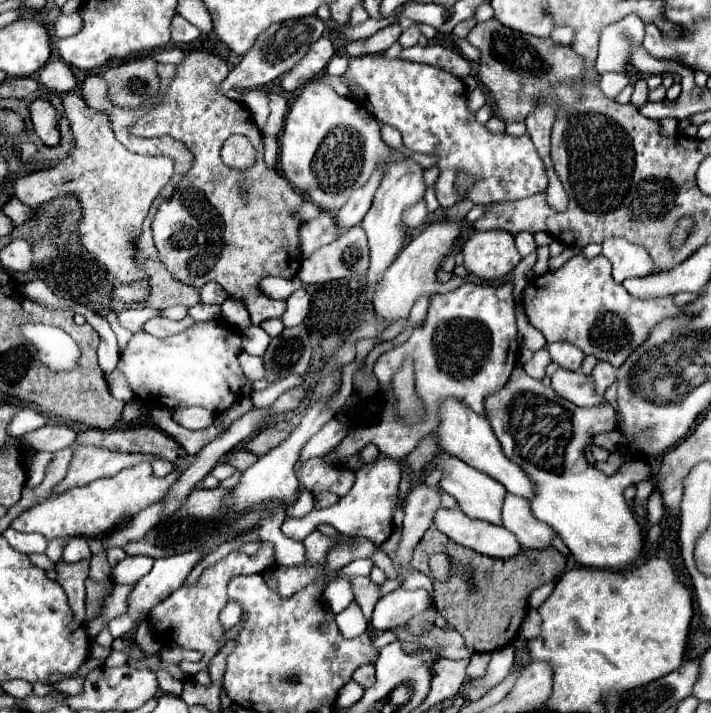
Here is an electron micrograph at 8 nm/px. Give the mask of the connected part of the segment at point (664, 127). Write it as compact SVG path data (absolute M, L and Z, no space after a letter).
M664 118L664 120L660 120L660 134L662 136L676 136L676 134L680 134L678 120L676 118Z

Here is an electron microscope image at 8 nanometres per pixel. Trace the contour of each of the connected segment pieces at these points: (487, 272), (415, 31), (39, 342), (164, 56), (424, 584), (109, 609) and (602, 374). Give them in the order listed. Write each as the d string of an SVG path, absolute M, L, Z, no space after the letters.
M504 230L474 232L462 246L464 268L486 280L502 278L520 262L514 236Z
M414 24L412 28L408 28L408 30L404 30L404 32L402 32L402 36L400 36L400 44L402 44L404 48L416 46L416 44L418 44L418 38L420 38L420 36L422 36L422 32L420 32L418 24Z
M46 324L22 326L22 336L36 344L40 360L52 370L72 370L80 358L78 344L60 328Z
M170 48L170 50L162 50L158 54L152 54L154 60L158 62L166 62L166 64L174 64L174 66L180 66L184 62L184 52L178 50L178 48Z
M410 572L406 582L404 582L406 590L416 590L416 588L424 588L430 592L430 600L434 600L434 590L432 590L432 580L420 572Z
M116 584L114 586L114 592L112 592L112 596L108 598L108 602L106 602L106 608L104 608L104 618L106 618L106 622L110 622L112 618L116 618L116 616L120 616L120 614L124 614L126 612L126 596L130 594L130 586L124 586L124 584Z
M598 362L592 372L592 378L596 382L596 392L602 396L606 392L606 388L616 380L616 368L608 362Z

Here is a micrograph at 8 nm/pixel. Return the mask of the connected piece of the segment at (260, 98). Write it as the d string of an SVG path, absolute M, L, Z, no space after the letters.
M260 88L260 90L248 90L248 92L242 92L242 102L248 106L248 110L252 112L254 116L254 122L262 128L268 114L270 114L270 108L268 108L268 94Z

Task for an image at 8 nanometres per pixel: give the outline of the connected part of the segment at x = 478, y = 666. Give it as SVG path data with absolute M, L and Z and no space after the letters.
M474 654L468 662L468 668L466 668L466 674L470 678L482 678L486 674L486 666L490 662L490 654Z

